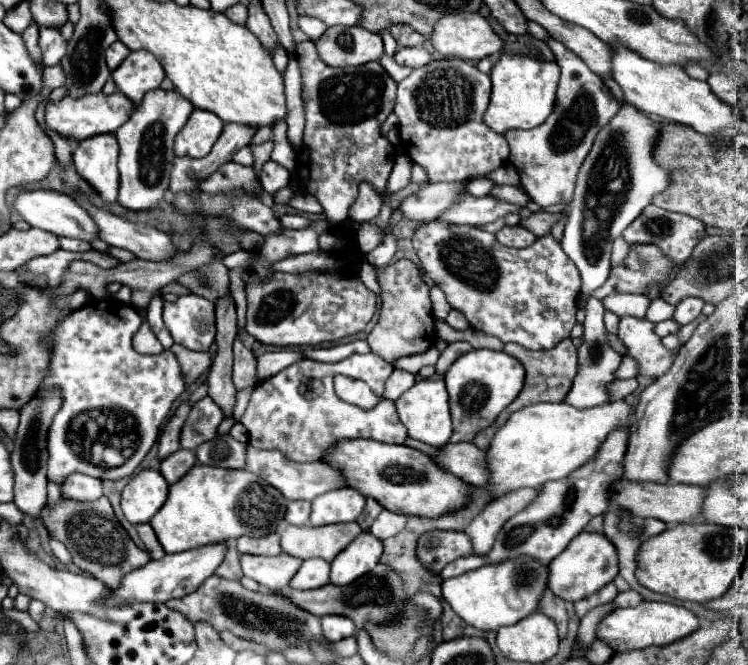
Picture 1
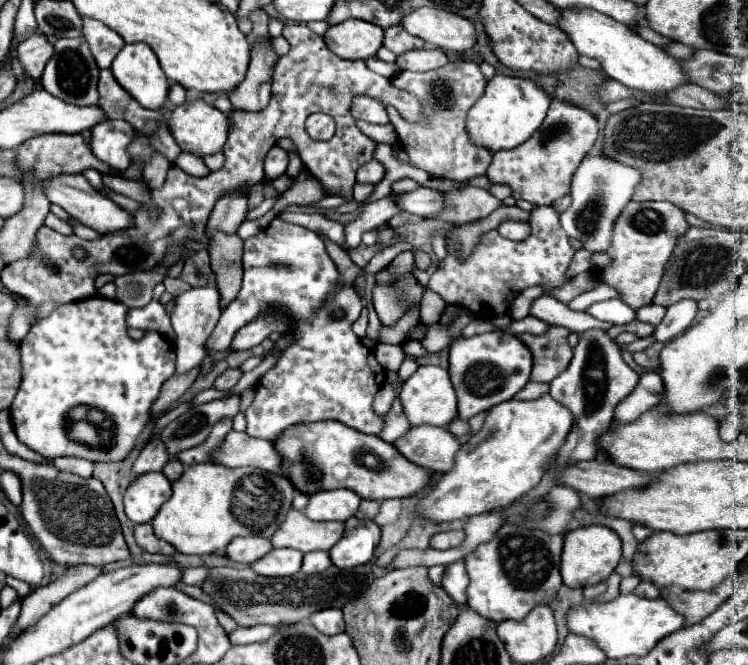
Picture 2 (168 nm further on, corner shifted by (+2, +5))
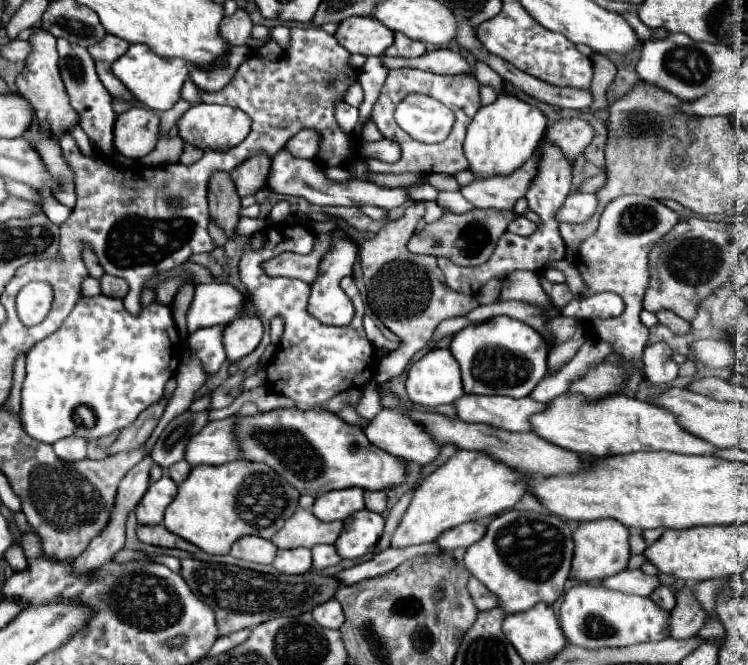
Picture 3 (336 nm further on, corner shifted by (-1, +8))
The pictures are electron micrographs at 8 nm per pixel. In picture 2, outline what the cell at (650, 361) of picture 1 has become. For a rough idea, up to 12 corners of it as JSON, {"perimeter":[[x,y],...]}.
{"perimeter":[[622,300],[592,304],[586,312],[610,324],[630,324],[636,312]]}

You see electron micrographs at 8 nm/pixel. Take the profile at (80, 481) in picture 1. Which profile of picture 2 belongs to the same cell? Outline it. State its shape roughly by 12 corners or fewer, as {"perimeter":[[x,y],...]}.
{"perimeter":[[56,458],[60,472],[92,478],[94,464],[82,458]]}

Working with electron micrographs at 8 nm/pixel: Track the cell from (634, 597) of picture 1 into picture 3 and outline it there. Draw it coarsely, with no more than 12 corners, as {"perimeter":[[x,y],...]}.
{"perimeter":[[657,587],[651,595],[655,603],[673,611],[675,595],[669,587]]}

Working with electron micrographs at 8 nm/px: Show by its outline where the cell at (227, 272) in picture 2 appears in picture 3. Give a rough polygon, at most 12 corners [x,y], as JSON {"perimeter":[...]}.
{"perimeter":[[215,171],[209,215],[235,237],[241,197],[231,175]]}

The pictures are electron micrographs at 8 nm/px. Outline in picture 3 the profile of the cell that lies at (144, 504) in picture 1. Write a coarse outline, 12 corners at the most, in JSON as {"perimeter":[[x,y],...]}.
{"perimeter":[[169,475],[151,483],[135,509],[141,525],[159,525],[177,485]]}

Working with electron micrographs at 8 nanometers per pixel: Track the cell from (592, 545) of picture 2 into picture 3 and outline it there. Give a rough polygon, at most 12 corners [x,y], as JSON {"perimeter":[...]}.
{"perimeter":[[579,523],[571,579],[603,581],[627,569],[629,529]]}

